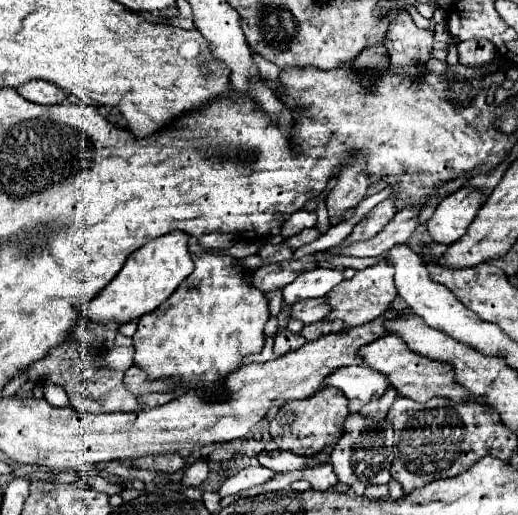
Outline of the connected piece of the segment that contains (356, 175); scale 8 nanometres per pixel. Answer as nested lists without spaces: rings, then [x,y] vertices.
[[[356,157],[348,167],[340,171],[334,189],[326,197],[326,209],[332,225],[338,225],[348,209],[358,207],[368,191],[368,185],[370,179],[364,173],[364,163]]]

